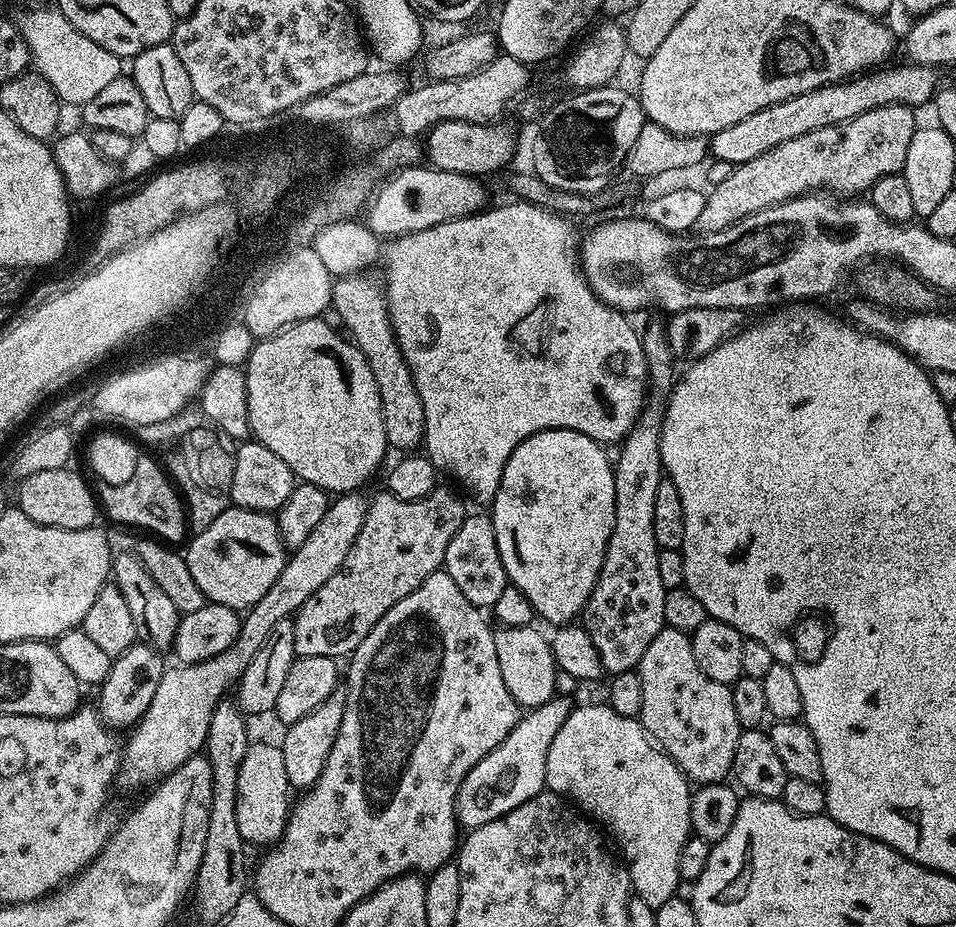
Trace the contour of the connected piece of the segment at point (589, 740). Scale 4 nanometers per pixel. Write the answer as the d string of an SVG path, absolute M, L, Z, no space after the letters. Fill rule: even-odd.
M606 702L573 707L572 713L550 743L546 754L545 782L547 791L564 797L565 801L591 817L597 825L609 824L612 827L620 843L623 863L632 880L633 893L640 896L646 906L660 908L662 902L677 895L679 888L676 887L682 884L678 858L682 858L682 846L686 846L693 835L690 822L693 789L684 771L654 743L637 717L618 714Z

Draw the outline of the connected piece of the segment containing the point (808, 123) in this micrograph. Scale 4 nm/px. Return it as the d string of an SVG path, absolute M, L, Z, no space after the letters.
M911 63L906 66L876 70L871 74L827 84L794 98L786 98L786 102L774 102L774 106L766 106L758 110L758 114L750 114L750 118L742 118L742 122L734 122L734 126L726 126L726 130L718 130L713 134L710 137L711 155L722 162L745 164L750 162L750 158L766 154L766 150L774 150L774 146L782 142L790 142L790 138L798 138L810 130L844 124L847 120L858 118L858 114L866 114L866 110L891 104L907 104L913 110L919 109L919 104L927 105L936 95L937 69L930 64Z

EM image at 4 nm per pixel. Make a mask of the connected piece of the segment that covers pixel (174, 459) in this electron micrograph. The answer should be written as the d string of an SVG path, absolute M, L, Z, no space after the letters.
M196 410L182 411L174 418L166 418L166 422L141 424L138 432L139 443L145 449L153 448L148 450L159 457L182 493L186 505L186 520L191 531L198 533L206 530L206 526L210 526L210 522L214 522L214 518L218 518L218 514L225 512L232 504L230 482L234 478L234 456L221 433Z

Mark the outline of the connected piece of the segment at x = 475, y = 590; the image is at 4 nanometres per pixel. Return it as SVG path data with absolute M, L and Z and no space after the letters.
M465 515L462 526L458 526L458 534L454 534L454 538L450 538L450 546L446 546L442 568L450 574L450 578L454 578L458 590L462 590L462 594L475 608L492 609L494 602L498 602L498 597L502 595L502 590L510 585L502 566L502 554L498 554L491 515Z

